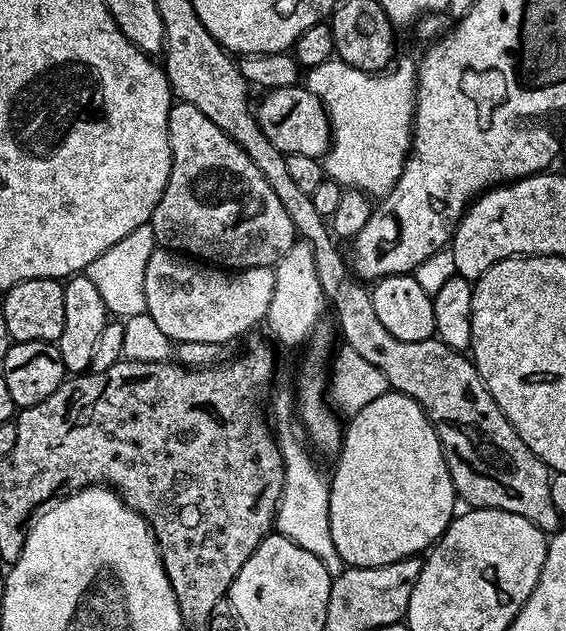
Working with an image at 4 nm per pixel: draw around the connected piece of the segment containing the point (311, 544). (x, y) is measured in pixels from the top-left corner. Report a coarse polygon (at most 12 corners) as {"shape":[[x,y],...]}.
{"shape":[[281,400],[283,458],[276,531],[315,554],[329,576],[347,565],[331,538],[330,481]]}

